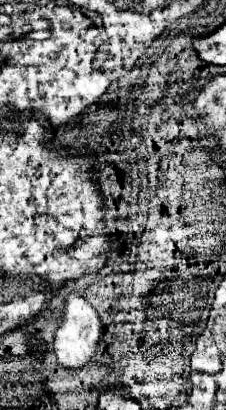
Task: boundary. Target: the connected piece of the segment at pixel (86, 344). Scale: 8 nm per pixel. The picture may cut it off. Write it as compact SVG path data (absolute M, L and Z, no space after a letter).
M70 291L64 299L62 323L60 323L56 337L54 337L54 351L56 351L58 363L64 367L70 367L70 369L84 367L96 353L100 329L102 329L102 325L100 325L100 317L98 317L96 309L86 301L86 297L78 295L76 291Z

